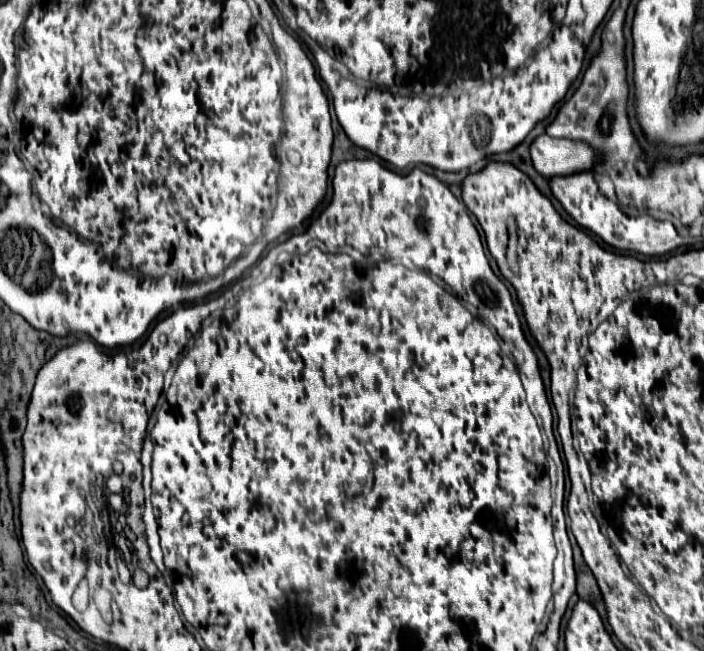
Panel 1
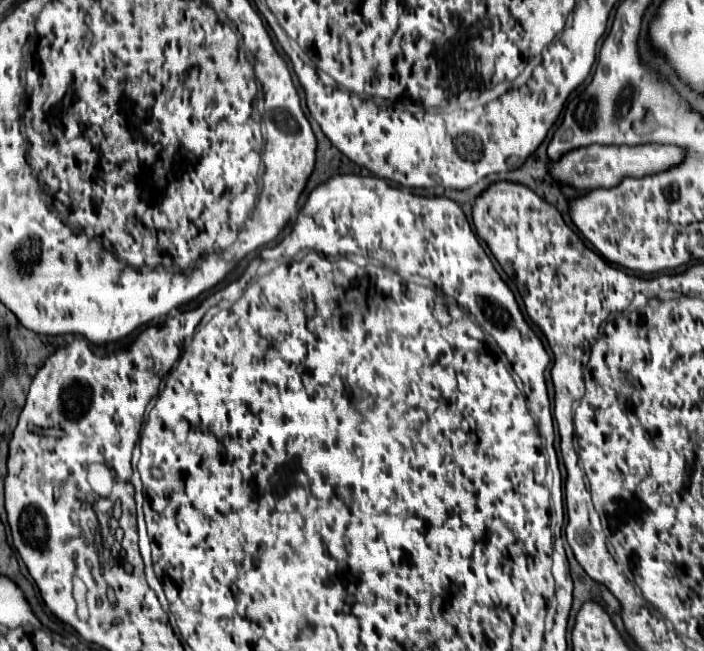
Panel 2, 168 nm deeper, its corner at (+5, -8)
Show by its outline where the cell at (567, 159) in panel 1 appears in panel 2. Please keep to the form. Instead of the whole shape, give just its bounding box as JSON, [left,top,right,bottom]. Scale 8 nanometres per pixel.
[548,143,684,191]

